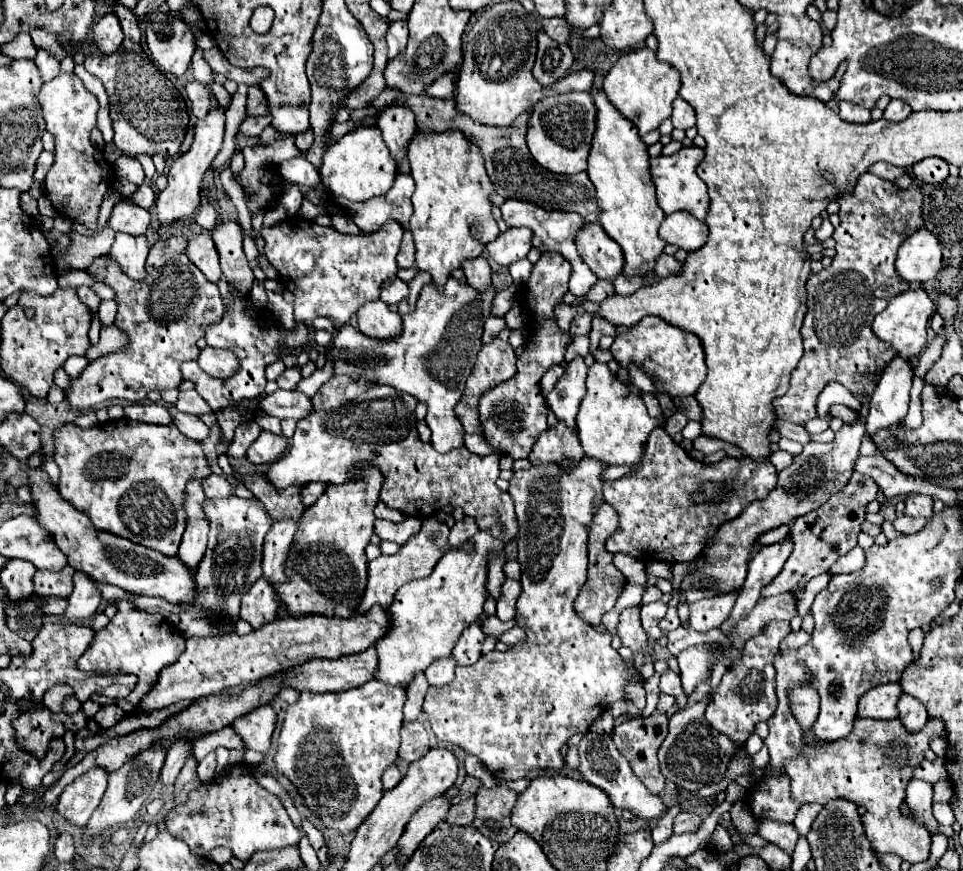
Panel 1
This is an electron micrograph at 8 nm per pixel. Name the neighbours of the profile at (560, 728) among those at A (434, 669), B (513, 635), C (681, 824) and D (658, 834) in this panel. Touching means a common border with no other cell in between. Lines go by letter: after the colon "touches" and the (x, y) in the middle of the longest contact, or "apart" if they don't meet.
A: touches (447, 682)
B: touches (526, 635)
C: apart
D: apart

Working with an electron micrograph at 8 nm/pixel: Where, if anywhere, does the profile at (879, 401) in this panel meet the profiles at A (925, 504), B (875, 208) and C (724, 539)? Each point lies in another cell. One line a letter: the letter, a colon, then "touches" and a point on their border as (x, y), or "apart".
A: apart
B: touches (890, 360)
C: touches (865, 426)

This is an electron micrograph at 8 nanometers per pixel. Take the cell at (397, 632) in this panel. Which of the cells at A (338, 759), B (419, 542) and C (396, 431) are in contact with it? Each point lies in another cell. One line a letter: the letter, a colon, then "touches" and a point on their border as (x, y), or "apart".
A: touches (390, 683)
B: touches (418, 578)
C: touches (494, 535)

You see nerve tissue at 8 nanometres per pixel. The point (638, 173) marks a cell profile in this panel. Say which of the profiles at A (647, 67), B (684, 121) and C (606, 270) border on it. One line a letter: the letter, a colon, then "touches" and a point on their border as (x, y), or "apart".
A: touches (619, 112)
B: apart
C: touches (614, 242)

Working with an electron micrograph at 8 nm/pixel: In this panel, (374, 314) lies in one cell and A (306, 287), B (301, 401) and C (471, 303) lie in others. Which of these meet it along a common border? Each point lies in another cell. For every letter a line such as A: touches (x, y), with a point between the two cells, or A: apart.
A: touches (364, 304)
B: apart
C: touches (382, 340)

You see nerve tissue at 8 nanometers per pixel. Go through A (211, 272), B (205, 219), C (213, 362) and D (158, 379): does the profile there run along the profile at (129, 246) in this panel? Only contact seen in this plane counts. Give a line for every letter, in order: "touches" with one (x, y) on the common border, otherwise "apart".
A: apart
B: apart
C: apart
D: touches (125, 274)

